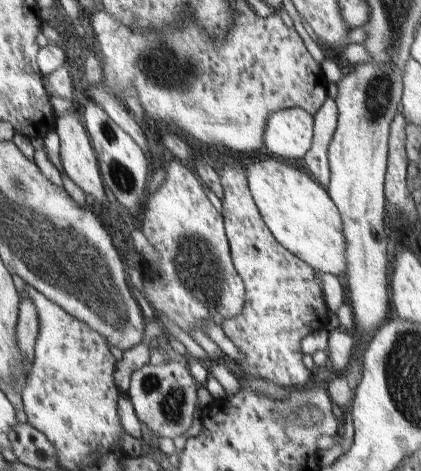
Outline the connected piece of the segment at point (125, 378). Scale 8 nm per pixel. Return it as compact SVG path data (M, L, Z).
M154 341L151 345L141 343L130 351L123 352L122 357L118 360L117 370L114 372L114 381L119 392L127 395L133 373L153 360L156 360Z

